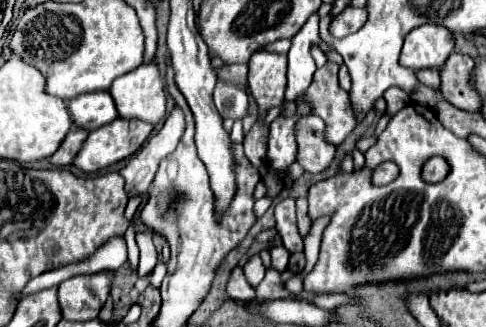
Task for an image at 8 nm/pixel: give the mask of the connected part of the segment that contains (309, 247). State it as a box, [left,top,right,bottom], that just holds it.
[302,217,330,276]

